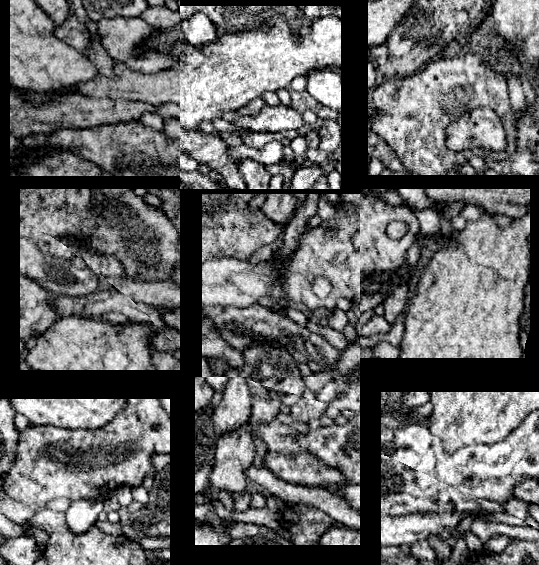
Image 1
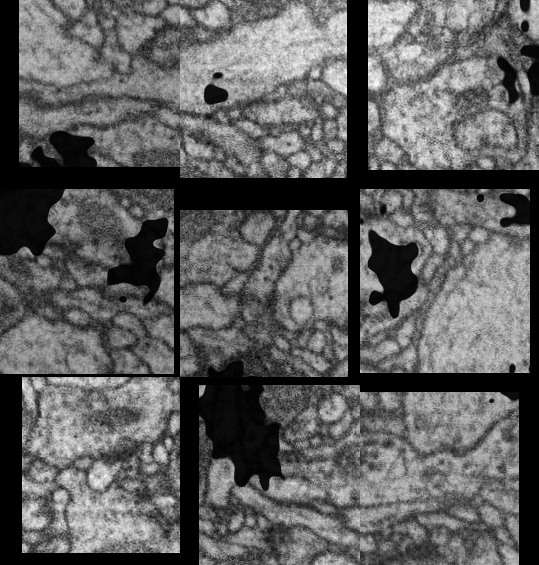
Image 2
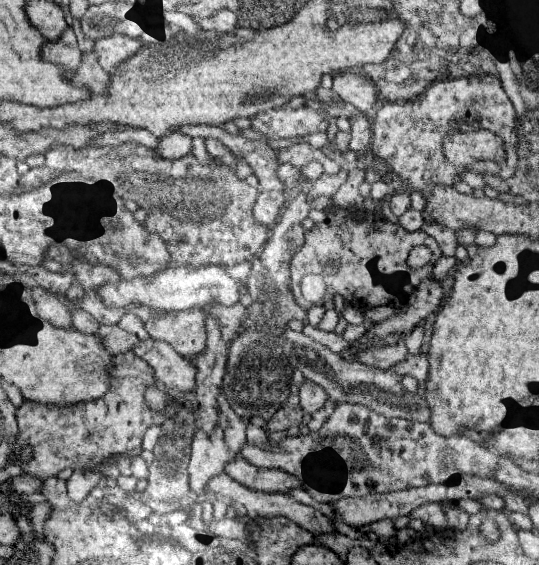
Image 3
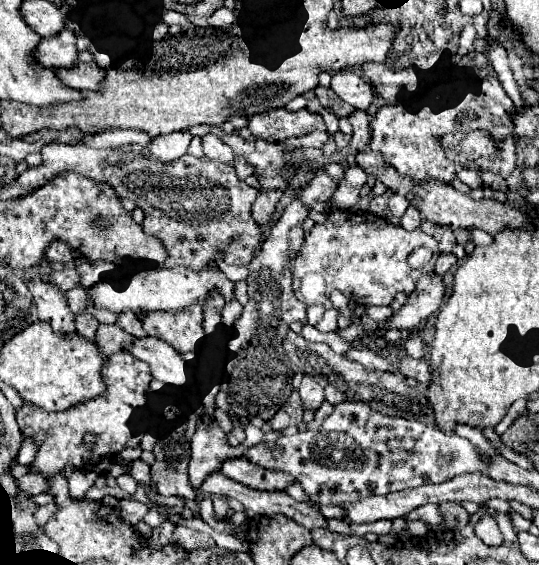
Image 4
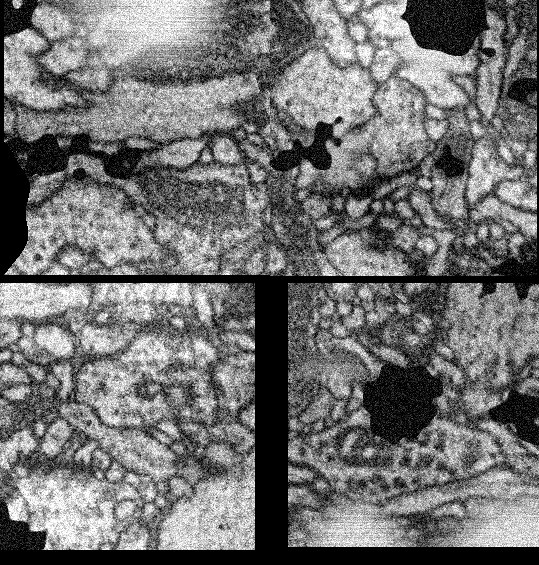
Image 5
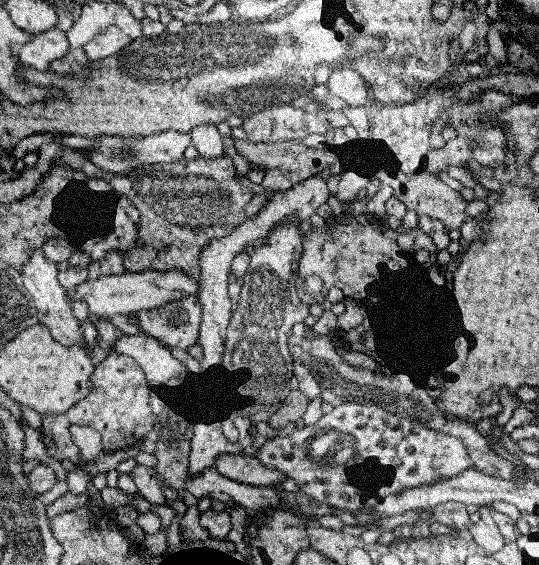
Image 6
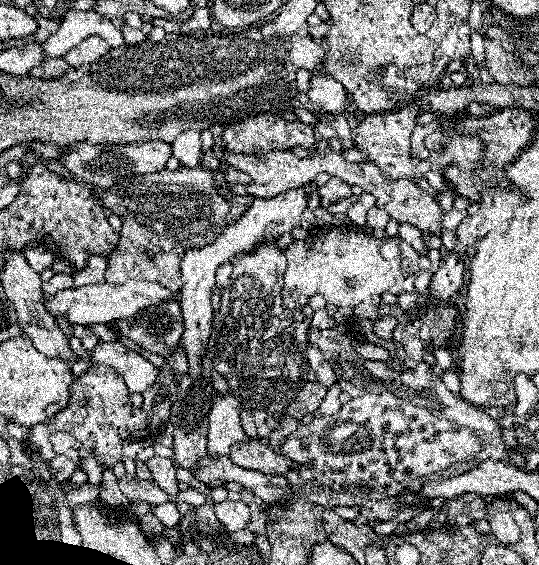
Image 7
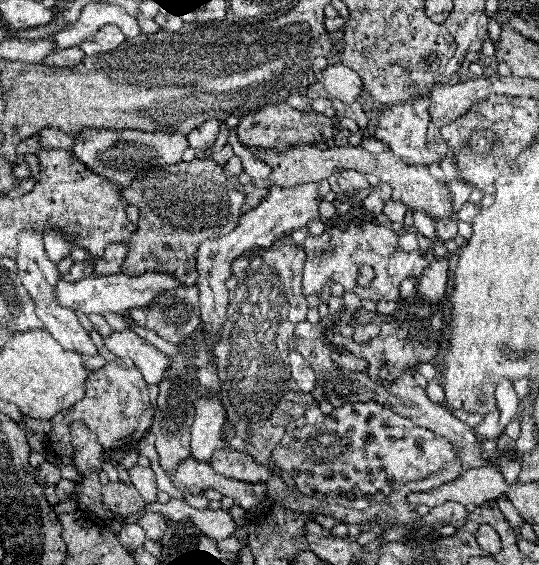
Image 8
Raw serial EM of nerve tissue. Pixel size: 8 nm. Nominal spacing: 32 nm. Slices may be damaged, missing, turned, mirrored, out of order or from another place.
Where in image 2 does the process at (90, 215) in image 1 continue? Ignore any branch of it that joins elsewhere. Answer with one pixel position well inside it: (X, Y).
(65, 208)

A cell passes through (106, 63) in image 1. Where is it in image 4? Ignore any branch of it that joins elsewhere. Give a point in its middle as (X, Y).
(87, 75)

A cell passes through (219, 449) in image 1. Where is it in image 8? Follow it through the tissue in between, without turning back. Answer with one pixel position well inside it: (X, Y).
(207, 431)

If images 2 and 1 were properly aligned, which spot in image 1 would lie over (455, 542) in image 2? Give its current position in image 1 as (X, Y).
(509, 549)

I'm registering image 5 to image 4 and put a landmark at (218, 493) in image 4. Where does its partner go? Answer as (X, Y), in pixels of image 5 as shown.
(495, 218)

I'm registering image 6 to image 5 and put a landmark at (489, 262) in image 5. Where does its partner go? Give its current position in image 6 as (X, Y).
(212, 537)

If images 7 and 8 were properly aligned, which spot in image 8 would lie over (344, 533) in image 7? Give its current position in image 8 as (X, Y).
(327, 542)

